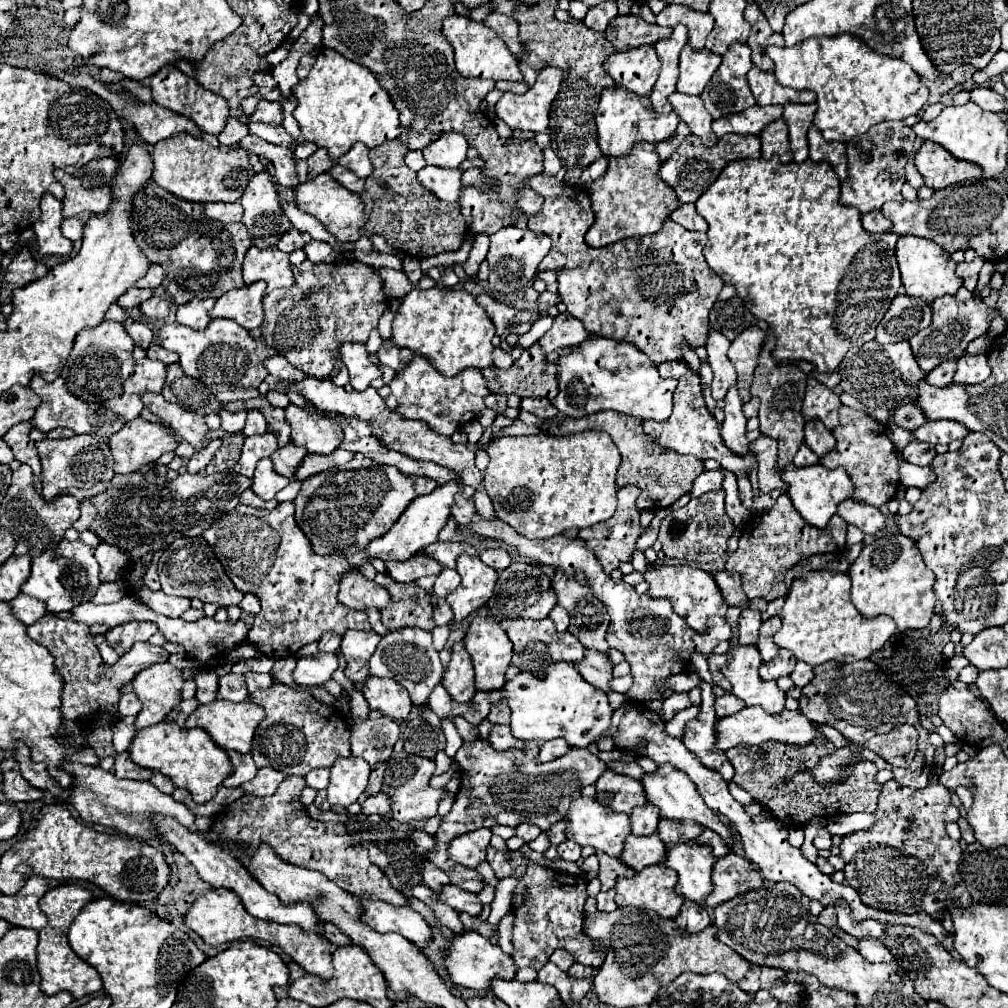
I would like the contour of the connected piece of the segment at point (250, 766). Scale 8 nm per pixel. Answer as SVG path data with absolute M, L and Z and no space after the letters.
M230 750L230 752L228 752L228 758L230 758L230 762L232 762L234 772L222 782L226 788L236 788L236 786L240 786L242 782L248 782L248 780L252 780L252 778L256 776L258 768L256 768L256 764L254 764L254 760L252 760L252 754L240 754L240 752Z

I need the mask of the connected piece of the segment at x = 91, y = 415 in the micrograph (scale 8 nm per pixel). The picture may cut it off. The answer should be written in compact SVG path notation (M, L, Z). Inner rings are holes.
M34 376L32 382L30 382L30 388L32 388L32 390L40 396L40 400L42 400L42 404L36 408L36 414L34 414L34 418L32 418L32 426L34 426L36 430L40 430L40 432L50 432L50 430L54 430L54 428L70 428L70 430L74 430L76 434L98 434L98 430L102 428L102 438L108 438L108 436L112 436L114 432L118 432L118 430L124 426L124 422L122 422L116 414L104 412L104 414L100 416L94 406L84 404L82 400L74 398L74 396L68 392L68 388L66 388L66 384L64 384L62 378L56 378L54 382L46 382L46 380L42 380L42 376Z

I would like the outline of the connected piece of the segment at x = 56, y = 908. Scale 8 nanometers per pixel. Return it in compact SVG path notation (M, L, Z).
M62 884L56 886L52 890L48 890L44 894L44 898L40 900L40 910L48 916L48 924L40 930L40 944L38 944L38 968L40 968L40 990L48 996L68 990L74 998L82 998L86 994L92 994L96 990L102 988L102 980L100 974L96 972L96 968L92 968L88 962L84 962L82 958L78 958L74 954L74 950L68 944L68 928L74 922L74 918L80 914L80 910L92 900L92 894L78 886L78 884Z

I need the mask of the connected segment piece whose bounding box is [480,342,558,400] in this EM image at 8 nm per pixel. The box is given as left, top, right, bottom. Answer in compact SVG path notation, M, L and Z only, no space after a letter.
M538 342L526 348L508 370L490 366L480 372L488 380L490 392L496 394L518 394L522 398L544 396L548 400L554 400L558 394L558 368L546 360Z

